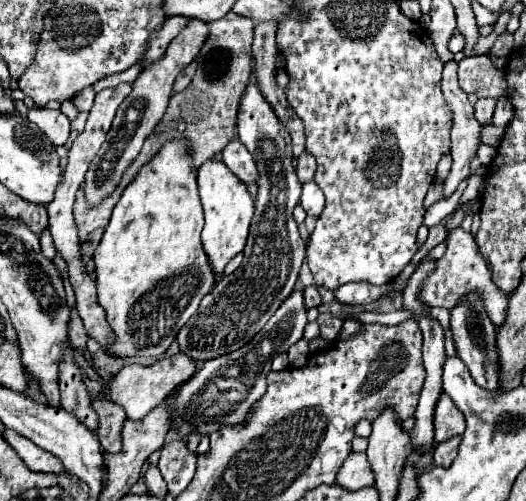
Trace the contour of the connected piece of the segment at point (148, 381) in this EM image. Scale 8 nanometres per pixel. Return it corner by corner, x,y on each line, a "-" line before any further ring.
183,352
171,358
161,358
153,366
131,364
125,366
119,374
115,374
115,378
109,382
109,392
103,392
101,398
109,398
109,402
115,402
117,406
121,404
131,420
141,420
147,412
151,412
157,406
157,402
161,402
177,386
185,384
195,374
195,370
197,370
197,362

